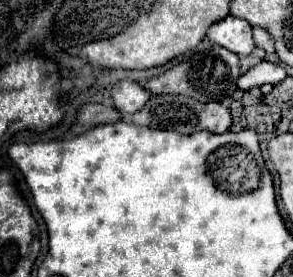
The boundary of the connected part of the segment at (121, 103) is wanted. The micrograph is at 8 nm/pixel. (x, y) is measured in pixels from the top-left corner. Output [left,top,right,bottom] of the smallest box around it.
[113,81,151,117]

